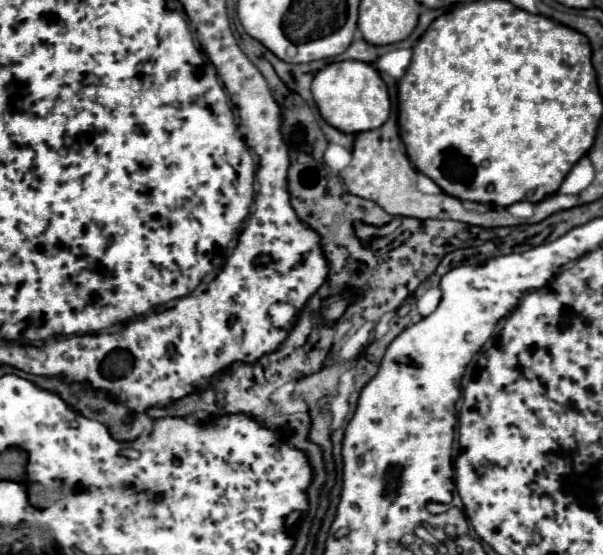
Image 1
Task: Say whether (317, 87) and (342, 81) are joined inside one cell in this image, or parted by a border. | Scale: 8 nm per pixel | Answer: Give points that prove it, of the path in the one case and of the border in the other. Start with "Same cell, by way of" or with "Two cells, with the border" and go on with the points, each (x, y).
Same cell, by way of (329, 89)

